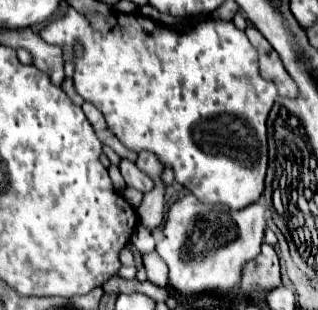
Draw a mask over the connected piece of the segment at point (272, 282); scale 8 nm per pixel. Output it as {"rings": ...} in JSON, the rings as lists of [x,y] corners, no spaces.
{"rings":[[[267,243],[261,245],[261,253],[247,261],[243,267],[243,281],[241,289],[245,293],[253,289],[269,291],[269,287],[279,287],[281,285],[281,275],[279,275],[279,257],[275,249]]]}

